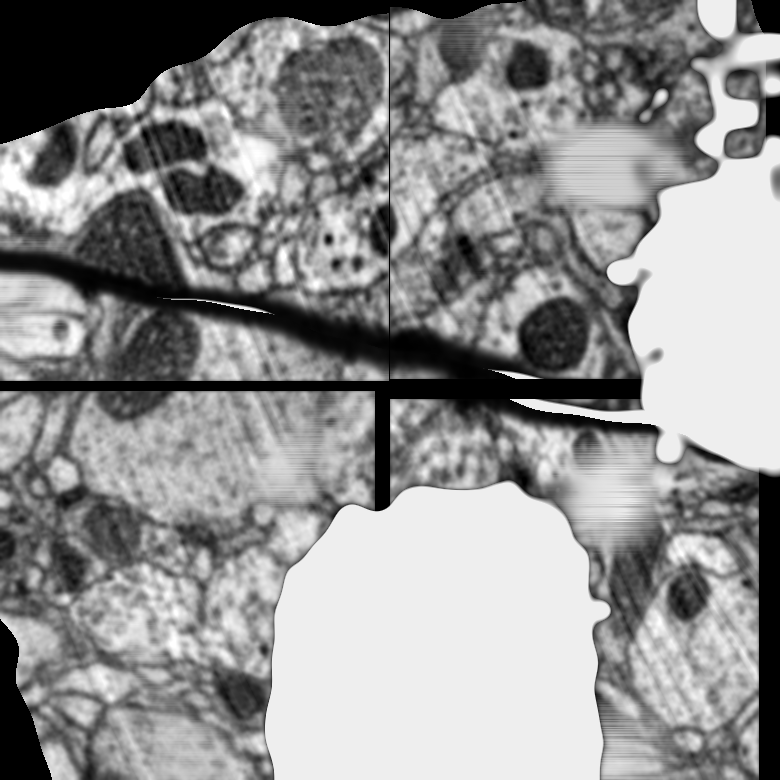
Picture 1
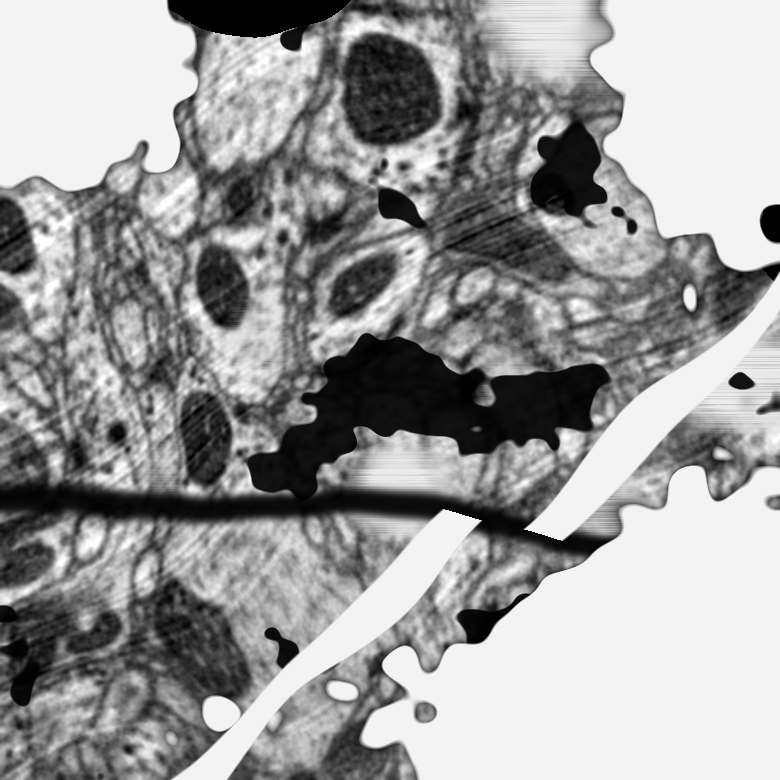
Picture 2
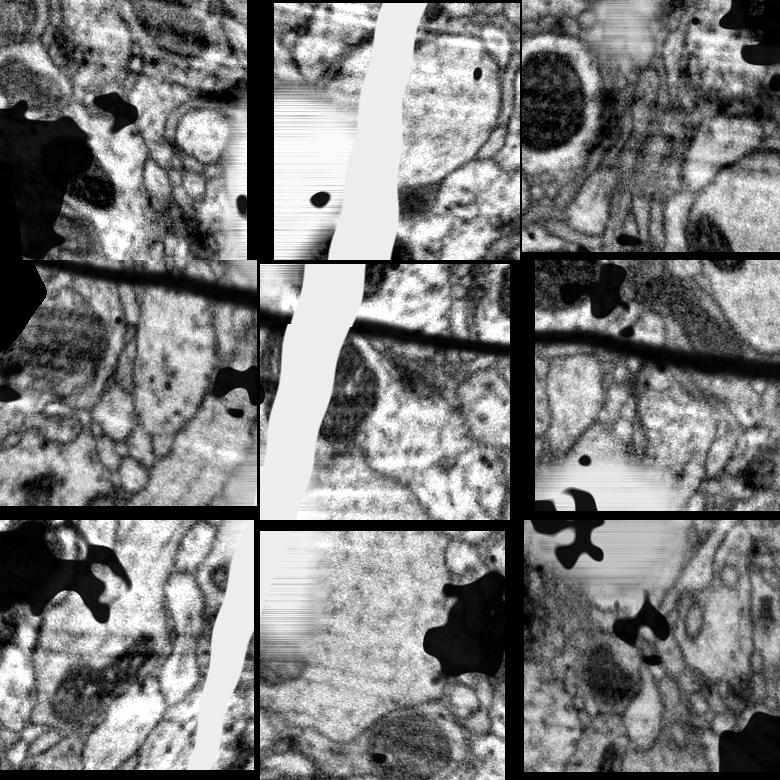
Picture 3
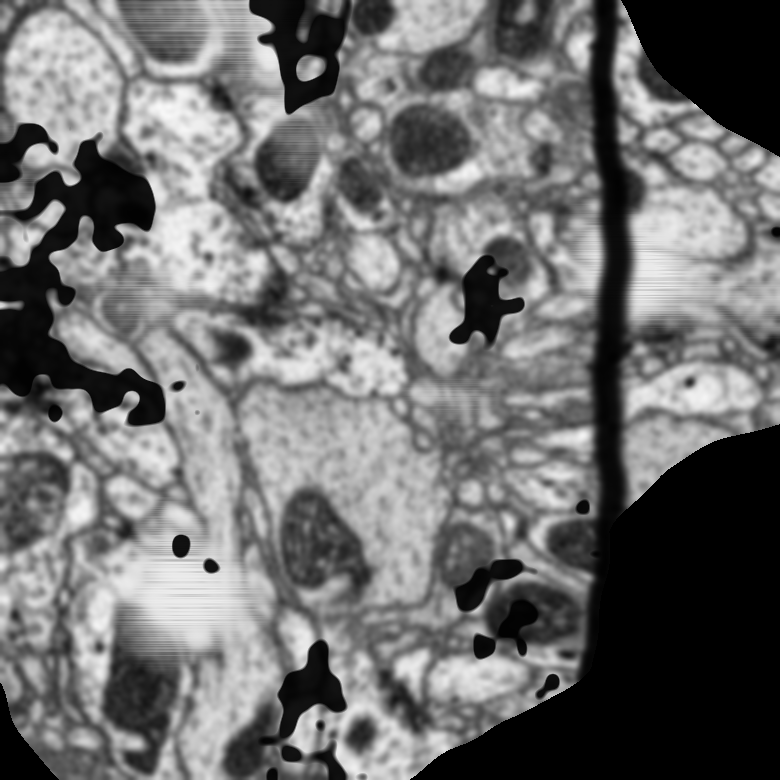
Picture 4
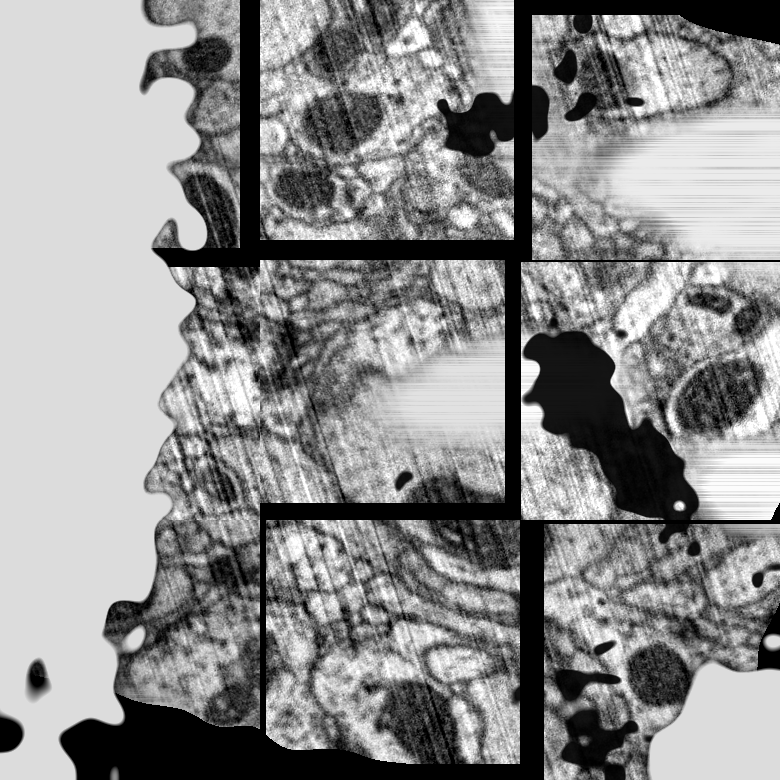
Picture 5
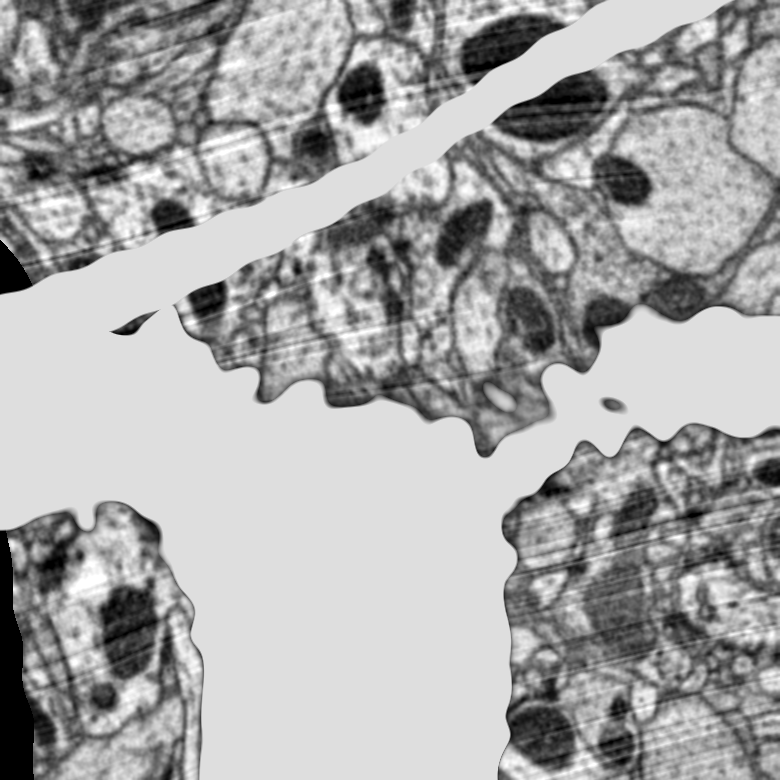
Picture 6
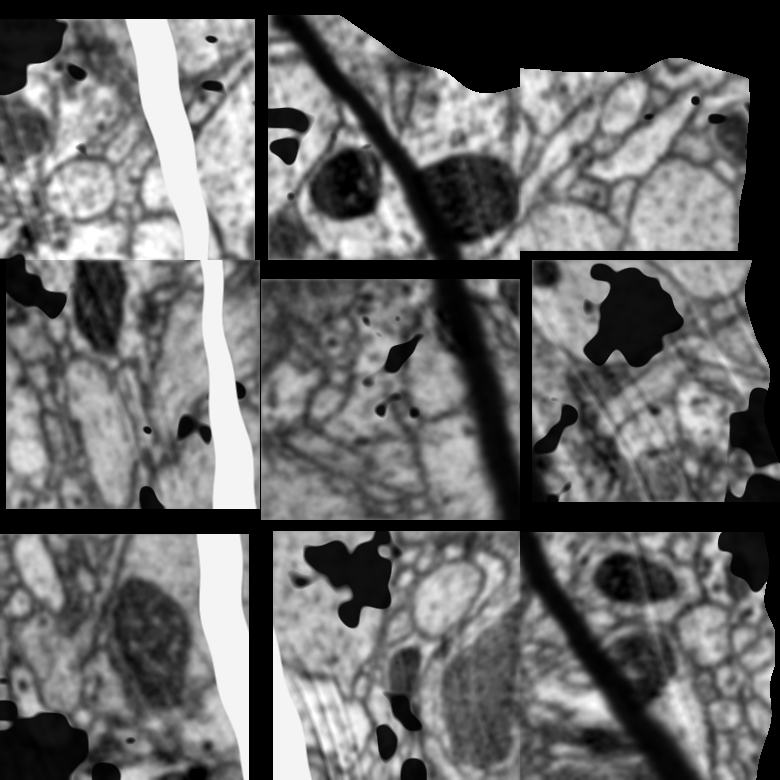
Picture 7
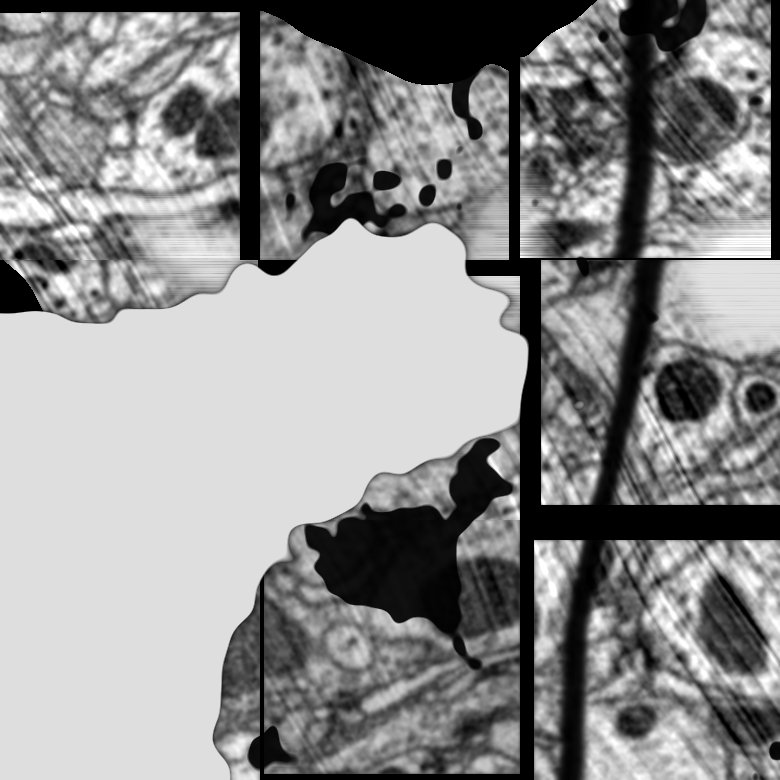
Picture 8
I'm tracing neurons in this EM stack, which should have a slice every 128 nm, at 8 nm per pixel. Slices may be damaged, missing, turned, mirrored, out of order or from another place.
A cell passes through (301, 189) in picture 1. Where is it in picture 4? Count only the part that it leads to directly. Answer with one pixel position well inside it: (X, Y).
(130, 499)

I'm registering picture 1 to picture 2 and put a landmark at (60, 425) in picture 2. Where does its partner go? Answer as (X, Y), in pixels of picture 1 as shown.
(381, 148)

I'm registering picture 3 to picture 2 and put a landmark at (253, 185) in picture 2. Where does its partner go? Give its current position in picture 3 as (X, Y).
(433, 190)

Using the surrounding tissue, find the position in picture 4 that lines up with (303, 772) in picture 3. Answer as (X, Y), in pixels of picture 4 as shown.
(434, 647)

